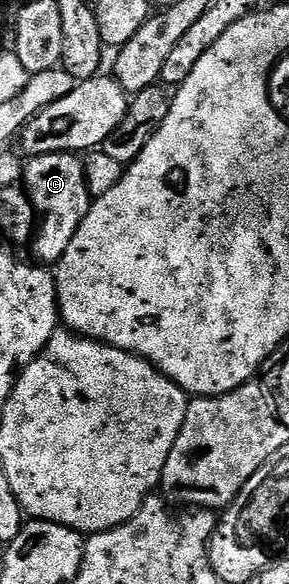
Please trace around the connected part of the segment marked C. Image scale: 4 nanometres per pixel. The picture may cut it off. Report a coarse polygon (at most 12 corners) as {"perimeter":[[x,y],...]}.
{"perimeter":[[29,157],[20,180],[38,225],[30,248],[57,261],[84,215],[83,161]]}

